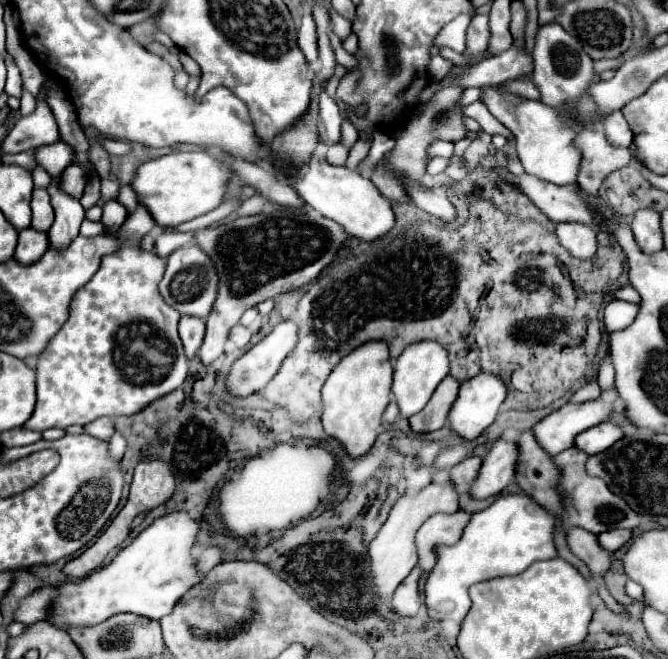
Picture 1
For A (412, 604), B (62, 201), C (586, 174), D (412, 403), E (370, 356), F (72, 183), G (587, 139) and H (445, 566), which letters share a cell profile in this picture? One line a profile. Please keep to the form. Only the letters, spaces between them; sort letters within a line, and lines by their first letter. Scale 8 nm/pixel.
A
B
C G
D
E
F
H

